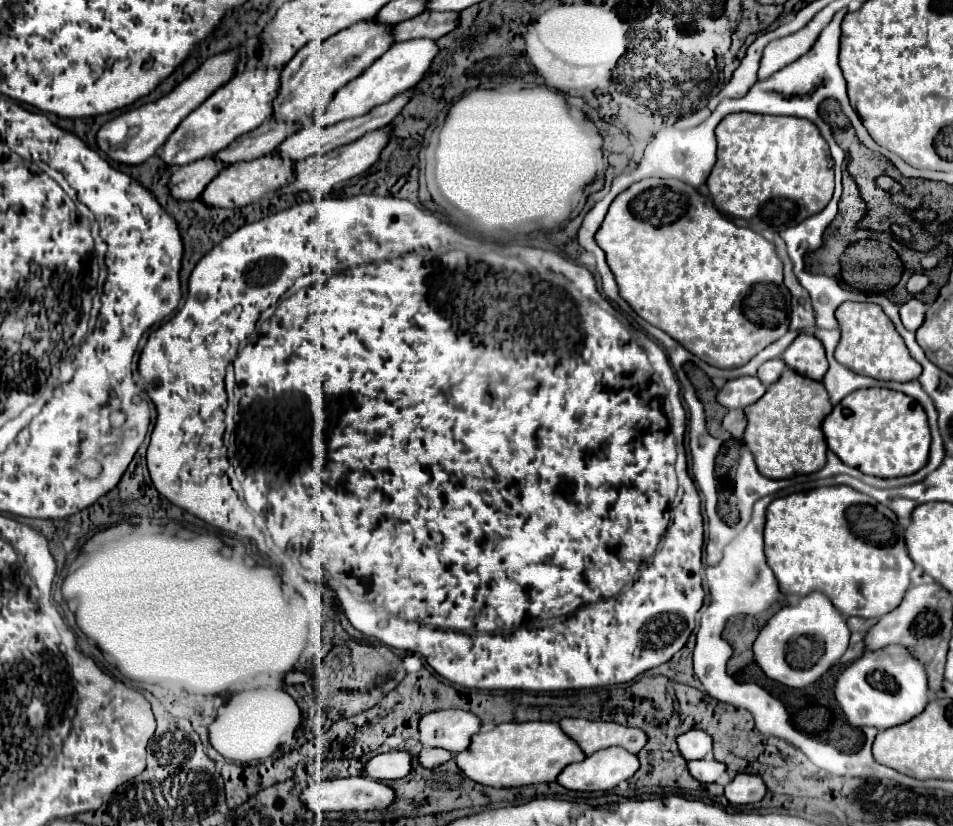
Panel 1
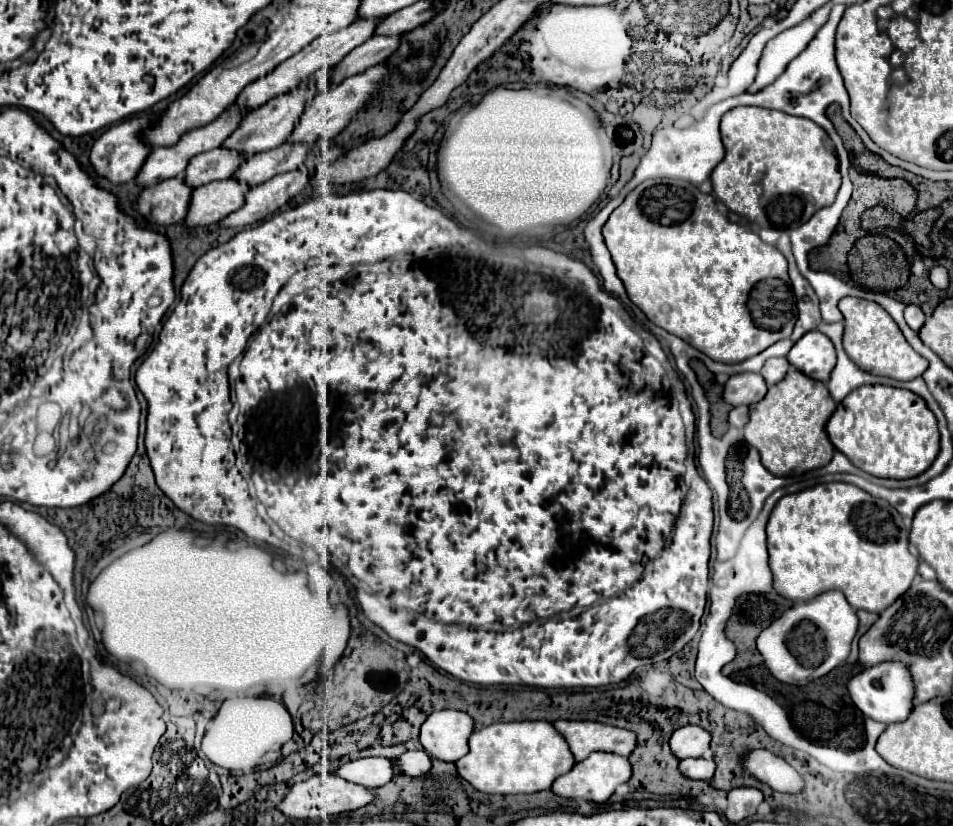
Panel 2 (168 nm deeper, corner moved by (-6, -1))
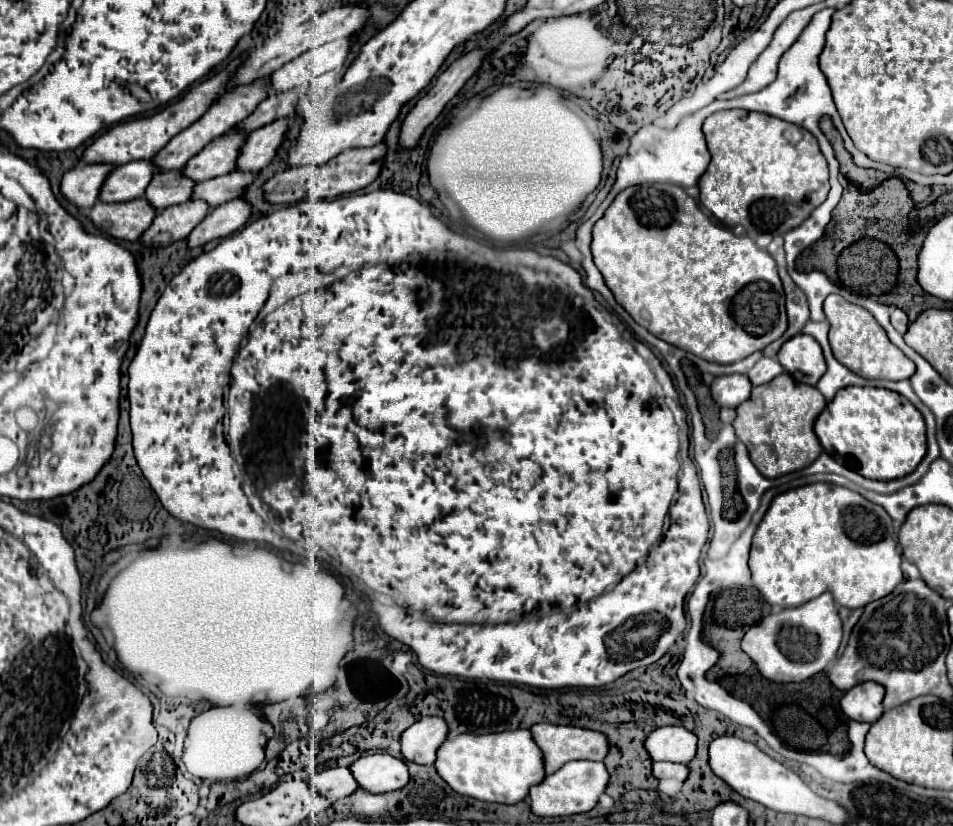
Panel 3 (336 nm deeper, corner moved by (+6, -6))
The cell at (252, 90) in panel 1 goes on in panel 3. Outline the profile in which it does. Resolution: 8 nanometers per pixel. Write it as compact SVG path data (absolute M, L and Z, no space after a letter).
M148 160L128 162L108 172L100 188L98 200L102 202L130 202L144 196L146 186L154 178L154 166Z

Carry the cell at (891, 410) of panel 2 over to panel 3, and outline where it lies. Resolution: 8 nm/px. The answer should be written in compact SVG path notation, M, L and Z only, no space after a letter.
M848 386L816 418L814 432L824 450L848 470L872 480L896 480L916 470L926 454L922 414L898 392L886 388Z

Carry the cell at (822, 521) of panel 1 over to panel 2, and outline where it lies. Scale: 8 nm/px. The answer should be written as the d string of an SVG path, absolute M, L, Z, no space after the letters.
M822 483L782 497L770 513L766 533L774 589L792 601L812 599L822 591L838 589L846 595L854 609L882 613L886 605L892 605L898 597L902 597L902 593L906 593L906 589L910 589L918 573L918 557L908 549L908 531L902 515L884 499L876 499L850 483Z

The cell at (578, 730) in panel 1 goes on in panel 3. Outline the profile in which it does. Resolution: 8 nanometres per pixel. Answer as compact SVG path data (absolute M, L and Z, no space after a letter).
M534 724L530 732L544 754L546 774L556 772L570 760L602 760L608 754L606 736L594 730L578 726Z

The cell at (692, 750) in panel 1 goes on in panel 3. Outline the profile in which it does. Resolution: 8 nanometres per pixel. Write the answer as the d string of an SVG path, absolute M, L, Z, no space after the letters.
M662 726L648 734L644 746L652 760L688 764L696 754L696 736L682 726Z

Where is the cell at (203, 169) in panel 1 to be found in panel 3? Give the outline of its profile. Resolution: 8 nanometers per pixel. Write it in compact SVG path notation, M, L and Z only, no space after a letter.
M138 198L122 204L96 202L88 216L100 232L116 240L134 242L152 224L156 210L144 198Z

